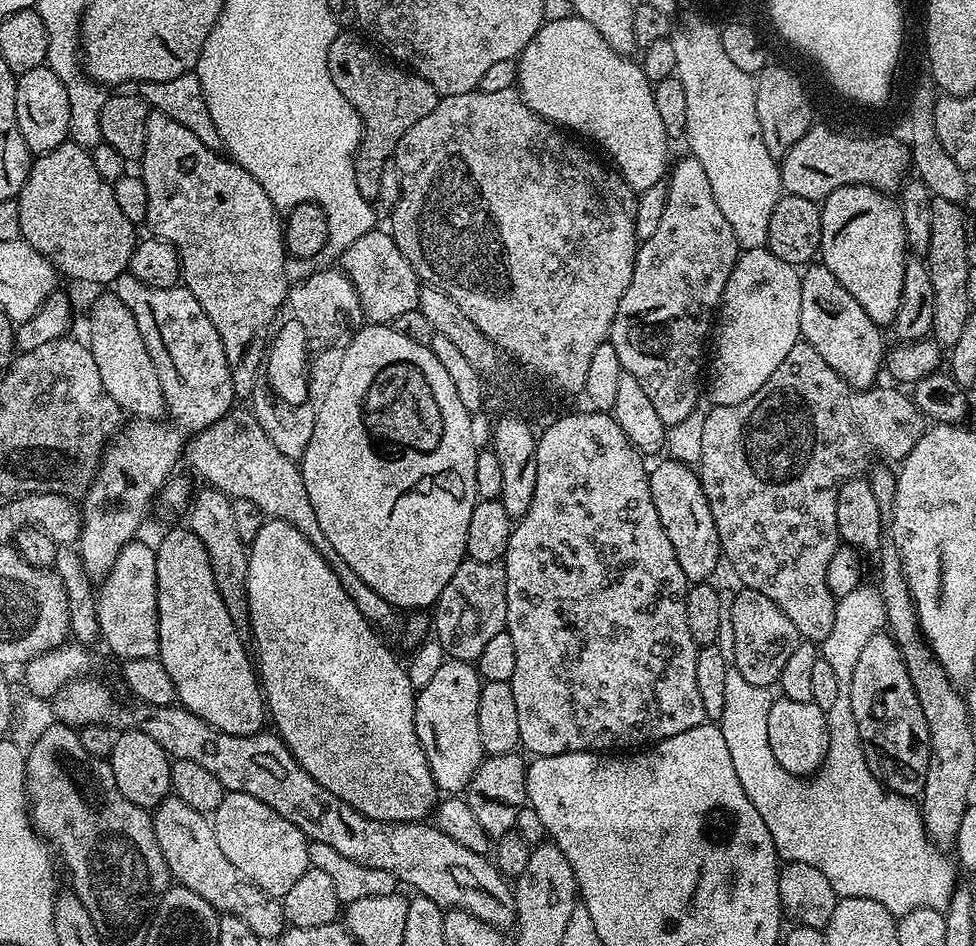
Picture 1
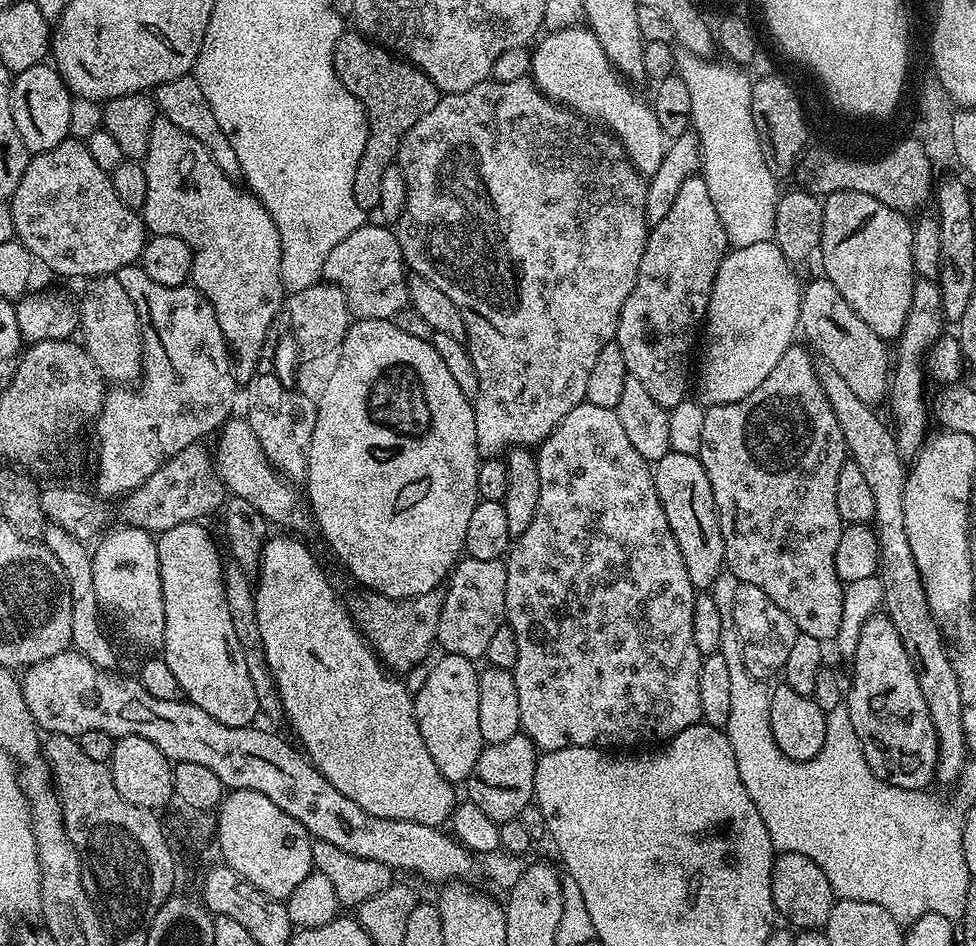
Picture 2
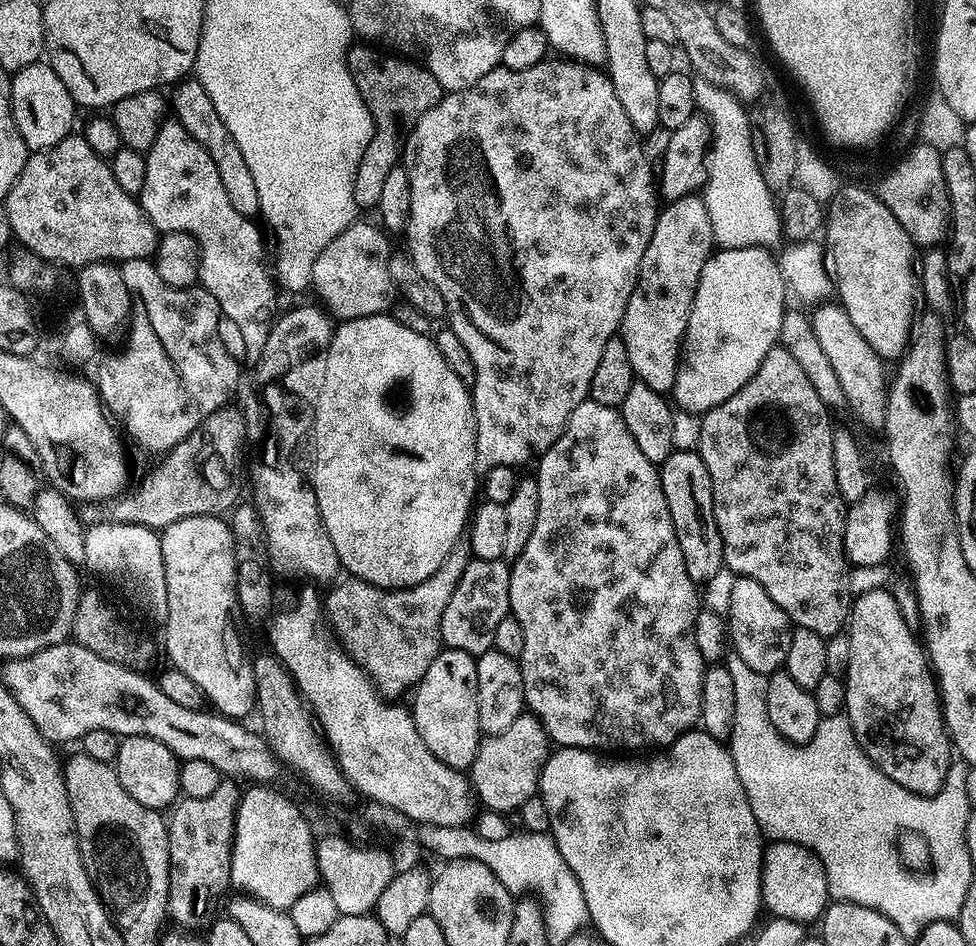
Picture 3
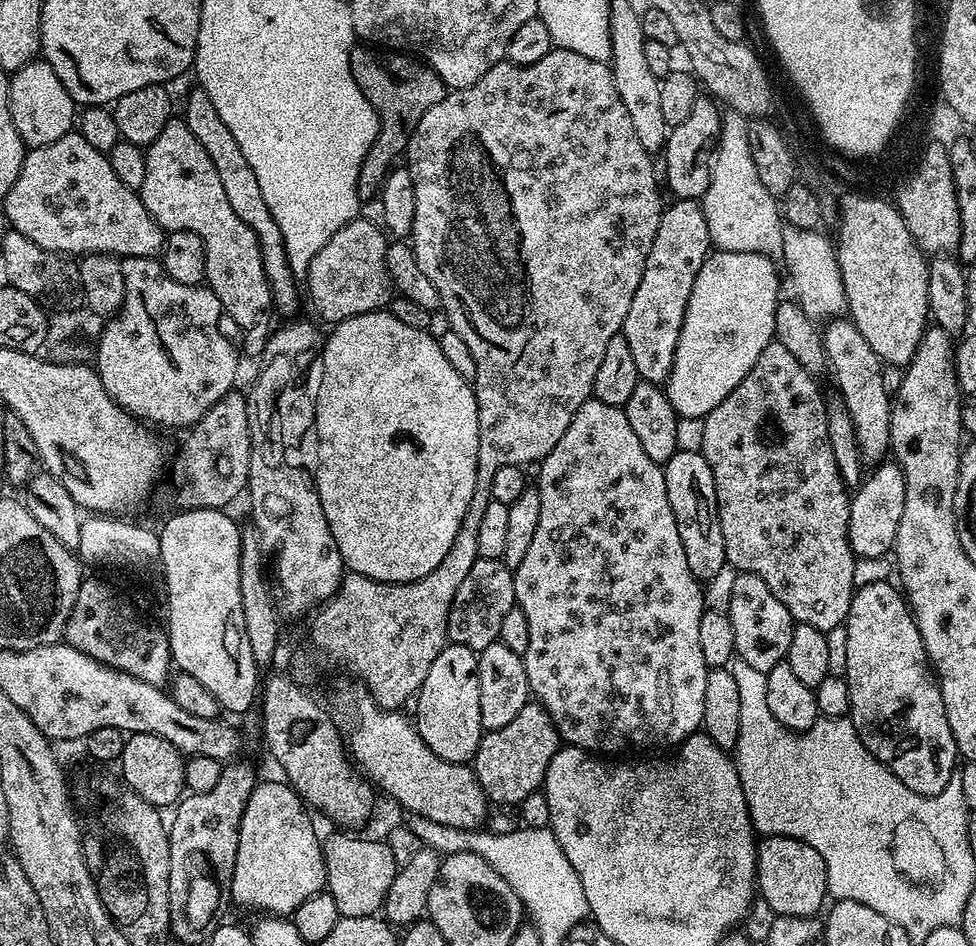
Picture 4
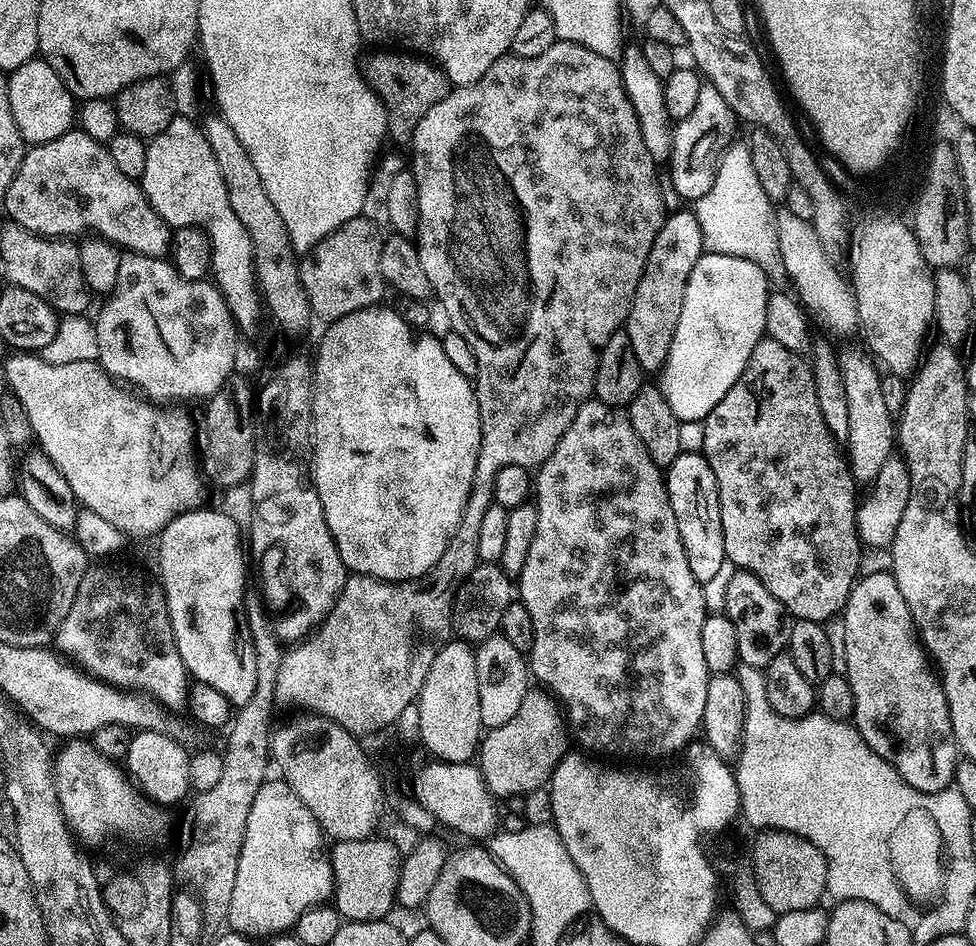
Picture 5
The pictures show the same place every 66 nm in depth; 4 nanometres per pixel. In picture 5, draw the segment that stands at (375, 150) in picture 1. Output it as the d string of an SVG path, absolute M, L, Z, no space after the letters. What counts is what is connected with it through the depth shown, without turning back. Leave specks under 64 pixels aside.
M372 50L360 61L360 73L382 102L388 119L388 136L396 144L411 145L412 135L418 130L418 122L426 118L433 106L438 106L450 91L444 69L431 59L403 50Z

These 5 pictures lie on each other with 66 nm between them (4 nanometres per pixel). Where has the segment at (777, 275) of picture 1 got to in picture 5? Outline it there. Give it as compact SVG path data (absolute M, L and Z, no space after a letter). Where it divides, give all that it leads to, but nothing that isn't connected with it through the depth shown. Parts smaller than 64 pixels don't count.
M705 251L694 262L686 294L682 294L678 326L674 326L664 366L658 373L660 393L680 421L704 421L710 410L726 398L726 390L738 382L754 346L765 339L769 295L766 274L746 258Z

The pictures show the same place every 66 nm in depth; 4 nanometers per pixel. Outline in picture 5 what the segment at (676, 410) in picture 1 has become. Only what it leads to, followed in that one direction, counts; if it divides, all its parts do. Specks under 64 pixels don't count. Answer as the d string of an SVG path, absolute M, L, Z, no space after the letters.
M695 211L665 215L662 230L658 230L658 238L654 238L654 246L650 246L650 258L646 258L642 278L638 278L638 290L626 321L630 346L645 373L659 373L664 366L674 326L678 326L678 314L682 312L682 294L686 294L690 270L694 270L694 262L698 262L705 251Z

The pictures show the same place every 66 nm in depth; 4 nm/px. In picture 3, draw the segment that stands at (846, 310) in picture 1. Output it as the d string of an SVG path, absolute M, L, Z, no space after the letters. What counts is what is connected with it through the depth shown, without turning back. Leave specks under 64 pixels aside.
M817 303L811 309L810 319L818 343L826 353L826 358L830 358L834 374L838 374L838 383L842 386L842 390L846 390L848 408L866 424L883 425L886 418L890 376L882 372L883 362L874 346L870 346L870 342L866 342L866 338L858 334L858 326L850 322L850 314L846 314L846 310L840 307L839 303Z

